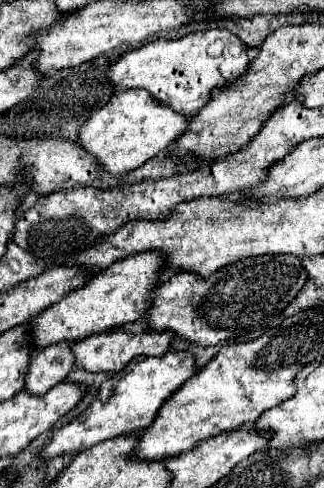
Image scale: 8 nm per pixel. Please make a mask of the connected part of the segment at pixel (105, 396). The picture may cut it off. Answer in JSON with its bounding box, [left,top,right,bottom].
[42,351,196,461]

